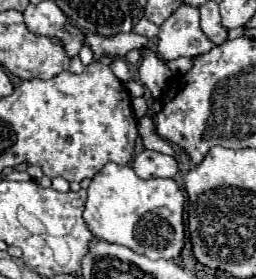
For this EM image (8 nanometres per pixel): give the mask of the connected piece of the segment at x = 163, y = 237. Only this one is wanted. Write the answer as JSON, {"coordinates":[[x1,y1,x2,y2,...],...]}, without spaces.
{"coordinates":[[105,164,91,180,87,190,87,204,83,218,89,230,107,242,123,244,147,258,173,260,183,248,183,204,185,194,175,180,139,178,131,166]]}

